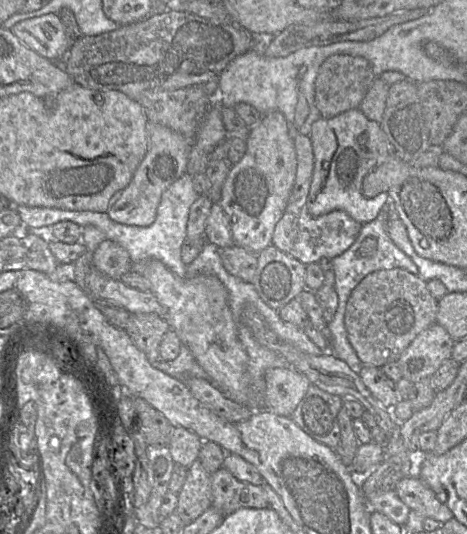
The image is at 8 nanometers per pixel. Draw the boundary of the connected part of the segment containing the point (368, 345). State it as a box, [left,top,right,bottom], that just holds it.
[345,268,438,367]

